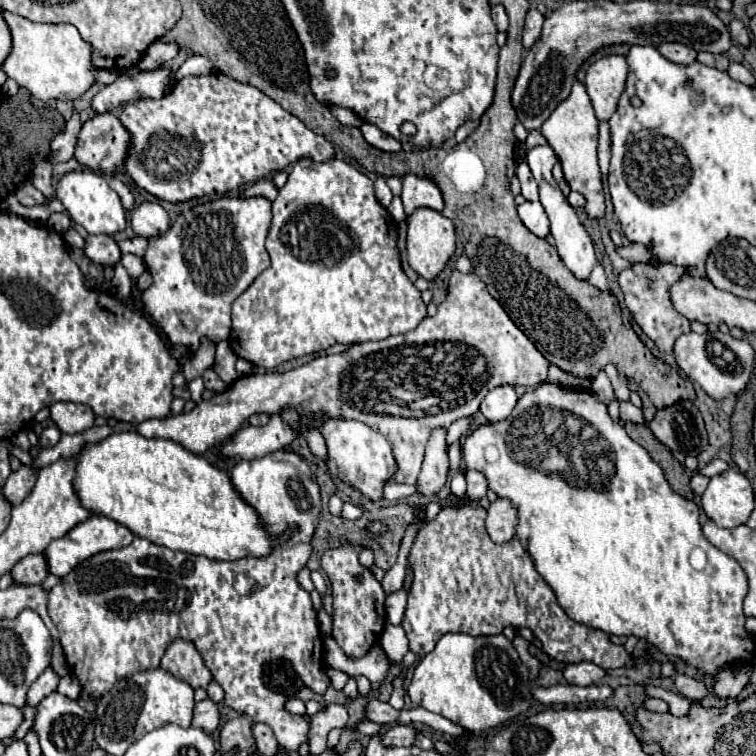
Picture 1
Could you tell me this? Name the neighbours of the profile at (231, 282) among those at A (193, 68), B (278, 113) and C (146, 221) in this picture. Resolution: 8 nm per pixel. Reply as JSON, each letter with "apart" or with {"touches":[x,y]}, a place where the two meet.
{"A":"apart","B":{"touches":[224,194]},"C":{"touches":[160,234]}}

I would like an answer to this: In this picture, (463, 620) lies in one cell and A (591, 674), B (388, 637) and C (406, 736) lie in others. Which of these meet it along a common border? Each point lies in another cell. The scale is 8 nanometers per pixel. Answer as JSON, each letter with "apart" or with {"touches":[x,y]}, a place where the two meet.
{"A":{"touches":[586,661]},"B":{"touches":[406,636]},"C":"apart"}

